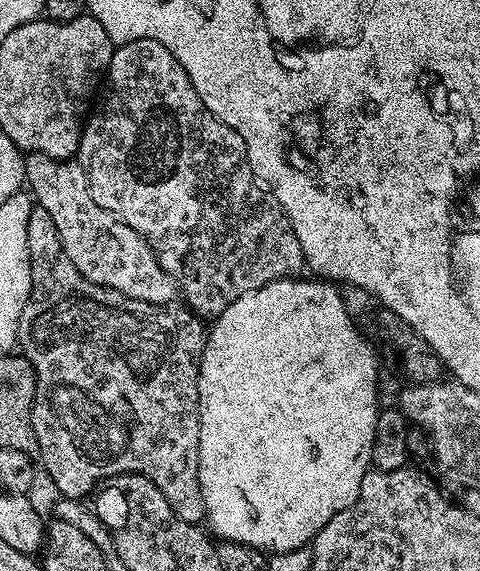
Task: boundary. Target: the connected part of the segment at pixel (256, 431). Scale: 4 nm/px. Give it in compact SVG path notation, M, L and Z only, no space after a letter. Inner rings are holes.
M298 276L281 278L278 282L270 282L264 288L248 292L244 296L240 296L240 300L228 304L228 308L224 308L224 312L220 317L213 319L212 325L209 327L206 335L206 346L202 350L200 376L198 377L198 415L200 416L200 464L198 465L198 483L200 484L200 492L204 496L204 508L206 509L205 521L207 523L210 522L211 527L209 526L209 529L213 531L215 535L218 533L219 535L217 537L219 539L228 542L239 542L245 546L251 546L252 548L269 552L270 554L292 552L301 546L310 546L320 532L320 528L324 528L324 524L328 524L328 520L332 520L332 516L336 512L344 512L344 508L348 508L358 499L360 484L364 480L366 471L371 469L372 466L370 460L372 456L372 442L370 441L370 433L372 432L372 360L370 358L370 350L365 349L364 343L362 343L361 340L356 340L356 336L353 333L353 326L351 326L351 321L349 320L347 299L344 297L343 291L330 280L301 282L302 280L303 279Z

